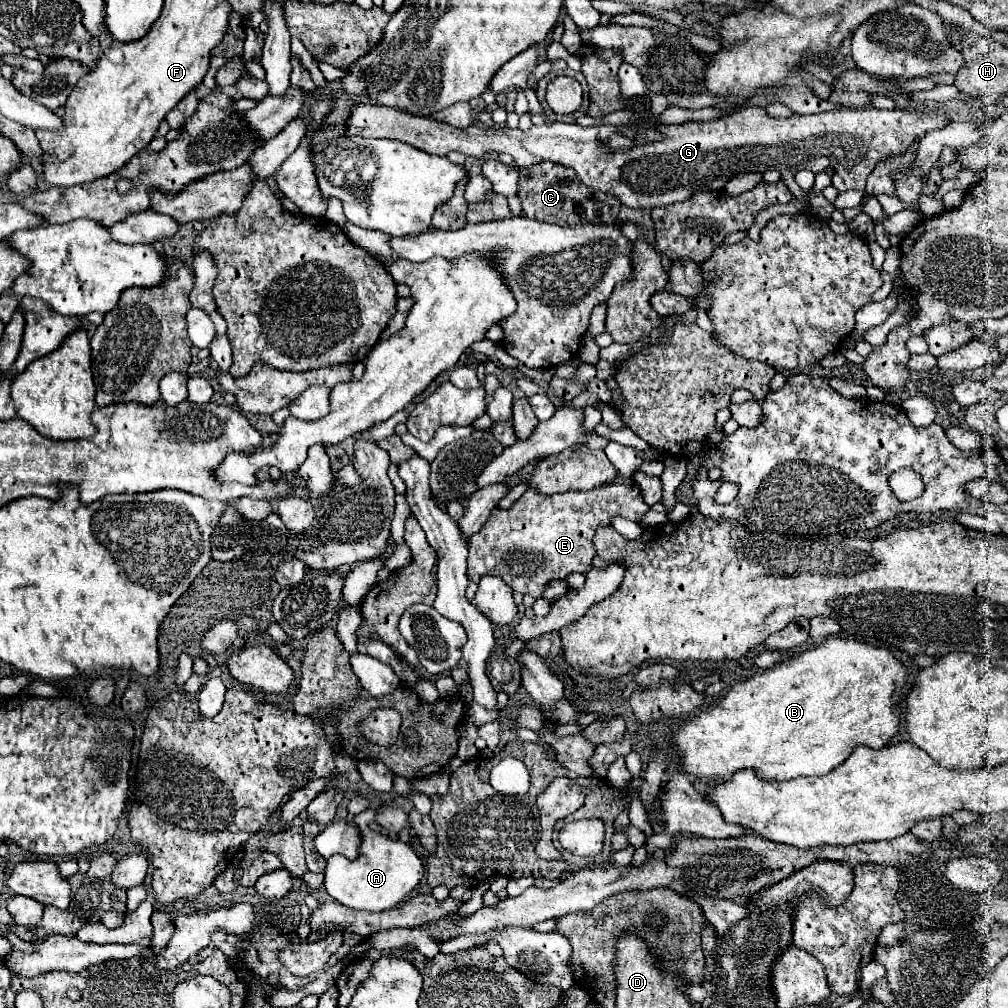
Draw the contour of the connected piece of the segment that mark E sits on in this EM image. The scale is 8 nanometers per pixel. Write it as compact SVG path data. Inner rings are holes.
M605 484L593 490L571 490L543 496L529 488L509 510L493 508L481 532L467 540L469 544L469 580L479 580L483 574L501 576L513 584L515 592L539 598L549 580L565 578L571 572L587 572L591 568L593 534L599 526L607 526L617 508L627 508L627 518L641 522L649 510L643 504L637 484Z

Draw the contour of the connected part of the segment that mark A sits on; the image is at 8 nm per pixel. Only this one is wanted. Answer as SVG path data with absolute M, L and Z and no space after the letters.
M365 830L361 834L361 852L355 860L343 856L331 856L325 866L325 890L327 894L353 910L383 912L395 908L423 878L425 868L421 858L409 844L391 840L379 832Z

